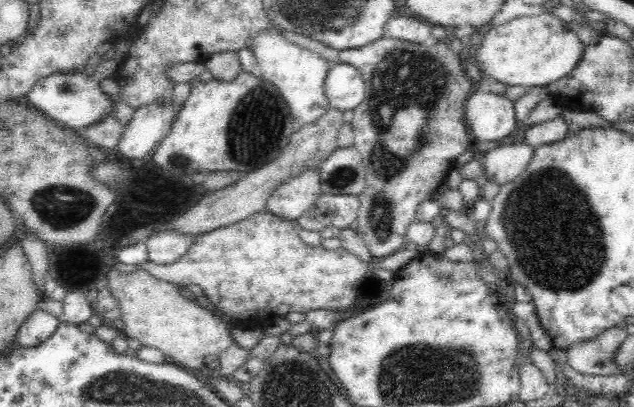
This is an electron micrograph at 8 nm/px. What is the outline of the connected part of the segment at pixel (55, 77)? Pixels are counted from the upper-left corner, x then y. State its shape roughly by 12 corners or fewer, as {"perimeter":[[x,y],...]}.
{"perimeter":[[82,71],[49,75],[23,99],[78,132],[111,113]]}

